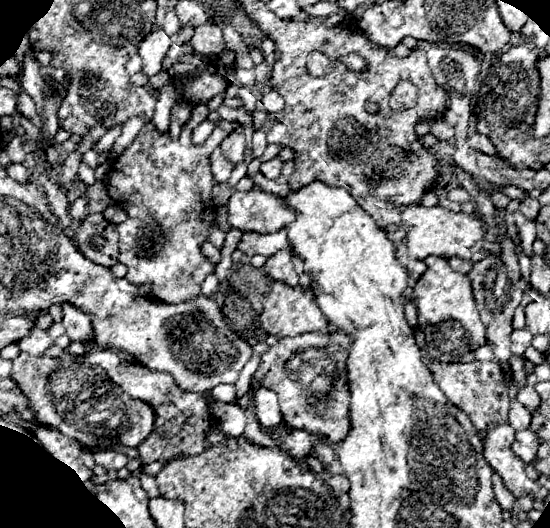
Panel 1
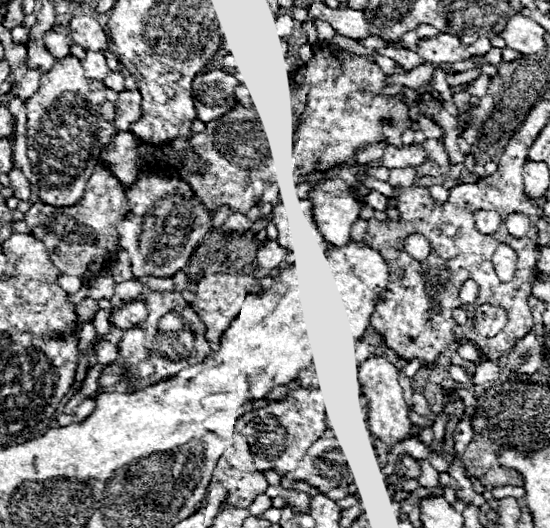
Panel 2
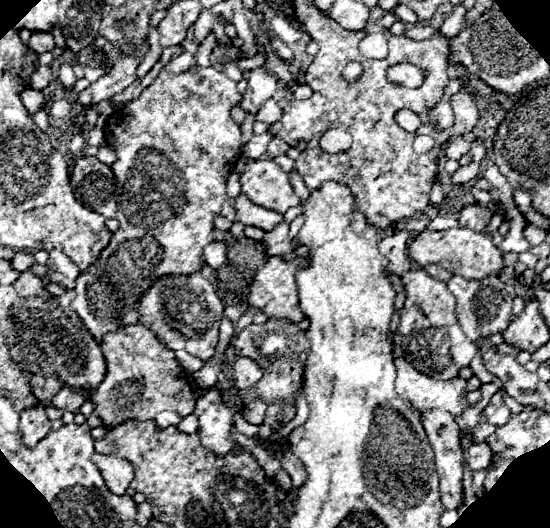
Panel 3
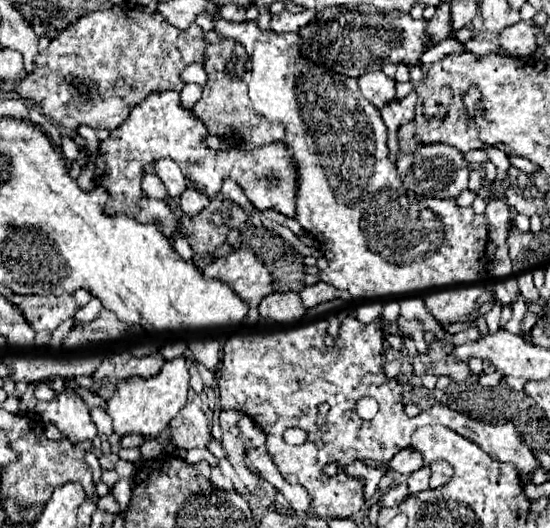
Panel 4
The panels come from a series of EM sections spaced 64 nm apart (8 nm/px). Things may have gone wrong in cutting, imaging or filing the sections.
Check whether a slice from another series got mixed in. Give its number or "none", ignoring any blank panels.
none

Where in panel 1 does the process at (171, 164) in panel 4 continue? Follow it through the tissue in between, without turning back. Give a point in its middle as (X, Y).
(298, 442)

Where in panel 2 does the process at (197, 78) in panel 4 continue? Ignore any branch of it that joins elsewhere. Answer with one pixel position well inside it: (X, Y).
(71, 283)

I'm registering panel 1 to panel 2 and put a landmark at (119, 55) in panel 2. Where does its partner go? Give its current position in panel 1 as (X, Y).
(25, 314)

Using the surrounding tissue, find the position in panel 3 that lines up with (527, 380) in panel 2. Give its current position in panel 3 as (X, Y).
(513, 114)

